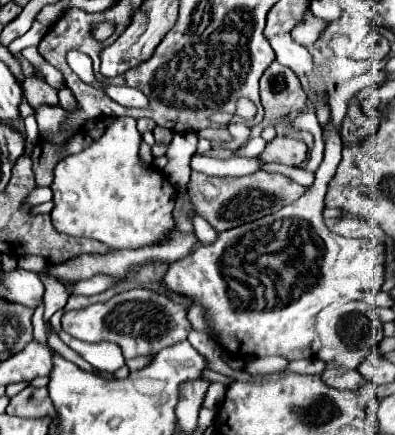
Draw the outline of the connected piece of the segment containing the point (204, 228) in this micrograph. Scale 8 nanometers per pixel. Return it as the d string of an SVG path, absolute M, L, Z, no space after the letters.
M194 216L192 218L194 222L194 230L196 230L196 236L200 240L200 244L212 244L216 240L216 230L202 218L202 216Z

